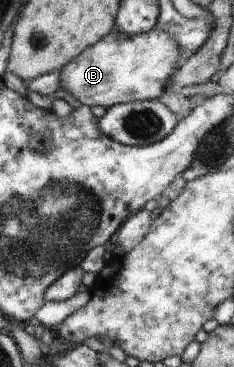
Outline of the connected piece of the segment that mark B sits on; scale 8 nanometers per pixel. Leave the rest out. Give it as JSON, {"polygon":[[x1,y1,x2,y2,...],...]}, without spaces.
{"polygon":[[155,28,129,38,114,29,60,70,59,88,71,93,83,106,103,106,106,110,118,104,155,100,166,90,171,74,179,69,180,57,175,38,163,30]]}

